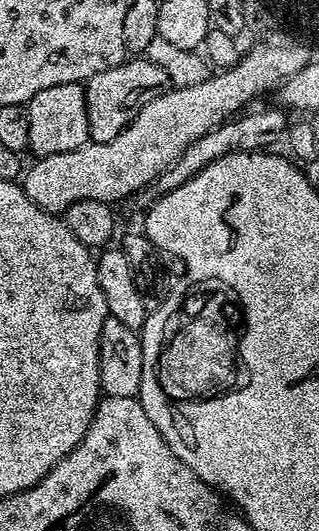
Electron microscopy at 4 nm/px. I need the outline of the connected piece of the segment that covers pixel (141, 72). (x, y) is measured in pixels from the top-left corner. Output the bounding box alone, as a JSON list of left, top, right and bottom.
[86,57,169,143]

